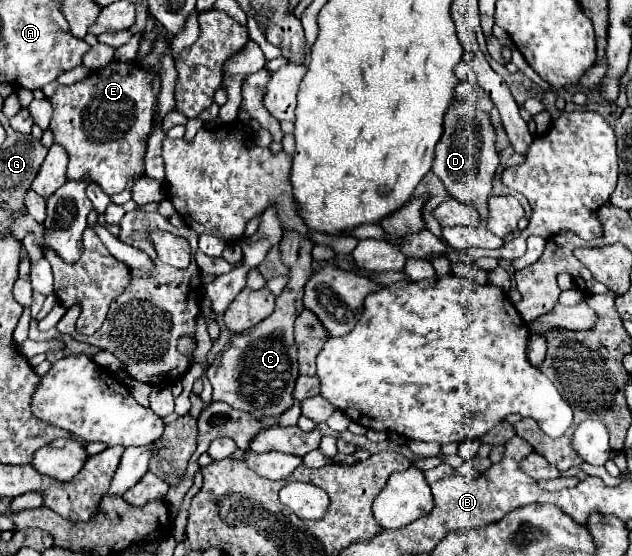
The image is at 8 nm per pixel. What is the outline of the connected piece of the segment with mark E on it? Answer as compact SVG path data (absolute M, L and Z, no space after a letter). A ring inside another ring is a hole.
M113 60L109 66L91 72L85 80L57 88L51 96L55 110L49 126L55 134L55 144L61 144L69 152L69 180L89 174L105 194L113 196L123 192L131 180L145 174L143 160L153 128L155 104L155 88L151 84L159 84L159 80L151 80L137 62L125 64Z

